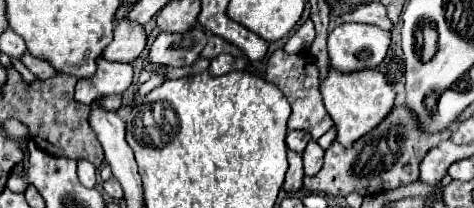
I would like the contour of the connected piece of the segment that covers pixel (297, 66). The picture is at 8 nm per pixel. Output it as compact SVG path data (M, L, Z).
M282 48L274 50L268 58L264 78L266 78L266 82L278 86L282 90L282 94L288 98L290 106L292 106L292 116L288 120L288 130L304 130L312 136L312 140L318 140L332 126L332 118L324 110L322 96L320 96L320 90L318 90L318 68L314 66L314 62L308 54L290 56Z

